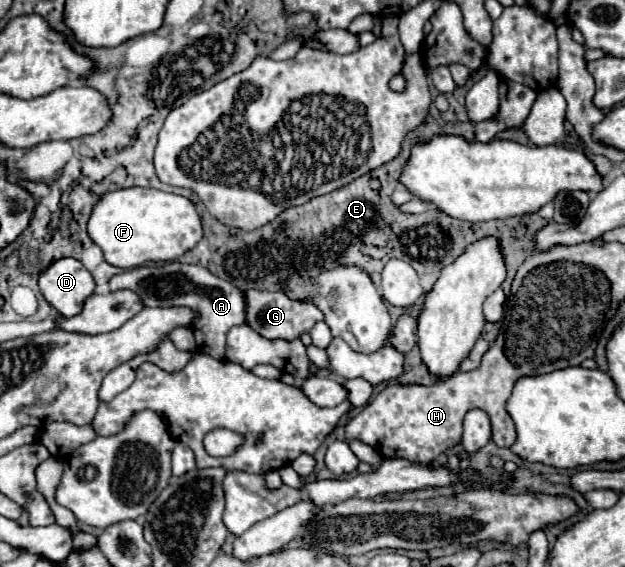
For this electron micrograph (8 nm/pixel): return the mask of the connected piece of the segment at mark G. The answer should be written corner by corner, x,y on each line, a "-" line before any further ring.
245,290
247,294
247,324
265,338
299,338
301,332
309,332
315,322
323,320
323,312
311,300
293,300
285,290

